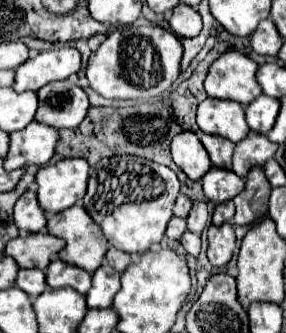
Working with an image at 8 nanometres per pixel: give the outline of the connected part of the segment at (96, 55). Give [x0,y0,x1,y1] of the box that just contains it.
[87,25,183,99]

